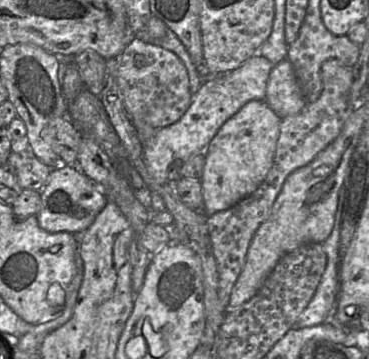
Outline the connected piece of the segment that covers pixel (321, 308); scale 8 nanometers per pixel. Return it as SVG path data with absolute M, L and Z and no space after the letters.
M334 227L322 243L327 256L326 268L314 295L296 320L295 327L311 327L331 319L339 288L339 243L339 228Z

